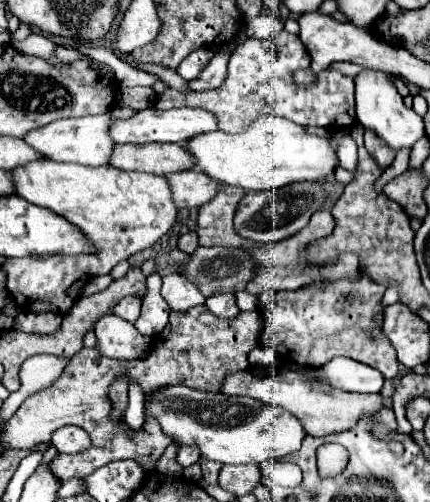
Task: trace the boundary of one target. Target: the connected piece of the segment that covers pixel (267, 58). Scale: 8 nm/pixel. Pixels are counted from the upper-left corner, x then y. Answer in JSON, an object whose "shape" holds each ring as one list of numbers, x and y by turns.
{"shape":[[285,30,269,41,247,39,241,43,231,59,227,79,221,87,211,91,163,91,163,105,155,103,157,109,173,107,205,107,213,111,225,133,241,133,253,121,267,115,279,115,291,119,303,127,329,127,349,129,355,123,355,99,353,99,353,77,341,75,339,71,319,71,313,85,301,87,291,77,297,69,309,67,309,55,303,51,297,35,289,35]]}

